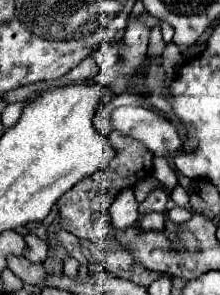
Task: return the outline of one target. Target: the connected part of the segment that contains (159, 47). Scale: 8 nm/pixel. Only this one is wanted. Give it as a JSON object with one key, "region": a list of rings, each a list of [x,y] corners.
{"region":[[[160,22],[151,30],[147,55],[150,59],[162,56],[166,43],[162,39]]]}

